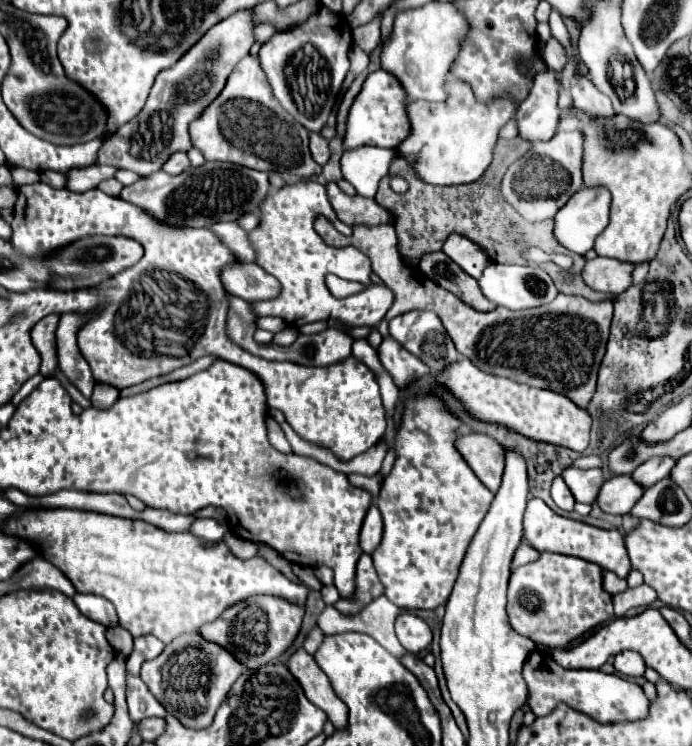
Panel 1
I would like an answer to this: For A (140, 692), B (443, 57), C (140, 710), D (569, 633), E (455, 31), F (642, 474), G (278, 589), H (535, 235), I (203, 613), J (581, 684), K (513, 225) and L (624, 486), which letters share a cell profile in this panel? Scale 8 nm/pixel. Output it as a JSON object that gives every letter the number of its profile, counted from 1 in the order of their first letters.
{"A":1,"B":2,"C":1,"D":3,"E":2,"F":4,"G":5,"H":6,"I":5,"J":7,"K":6,"L":8}

